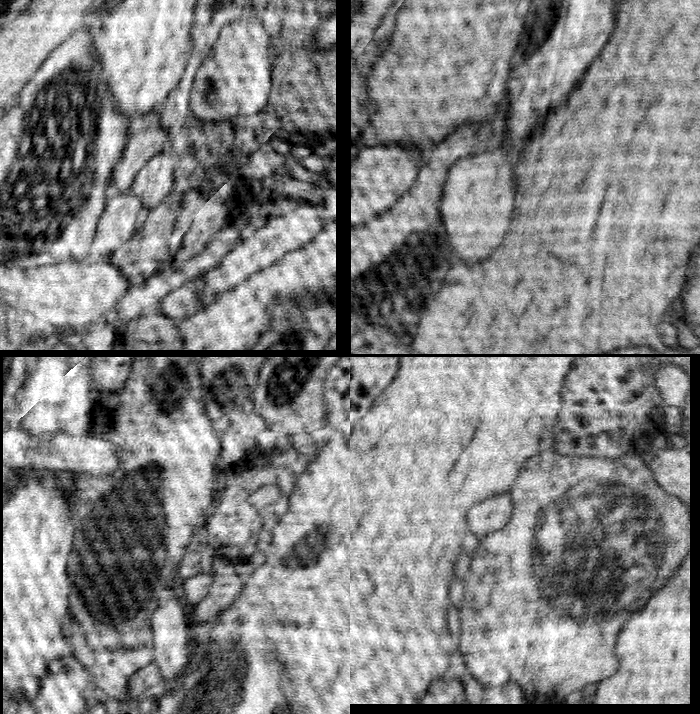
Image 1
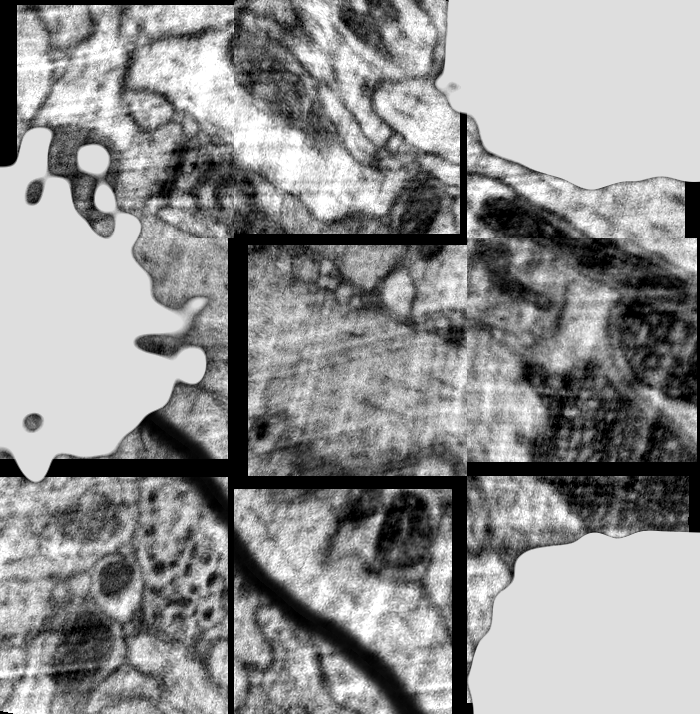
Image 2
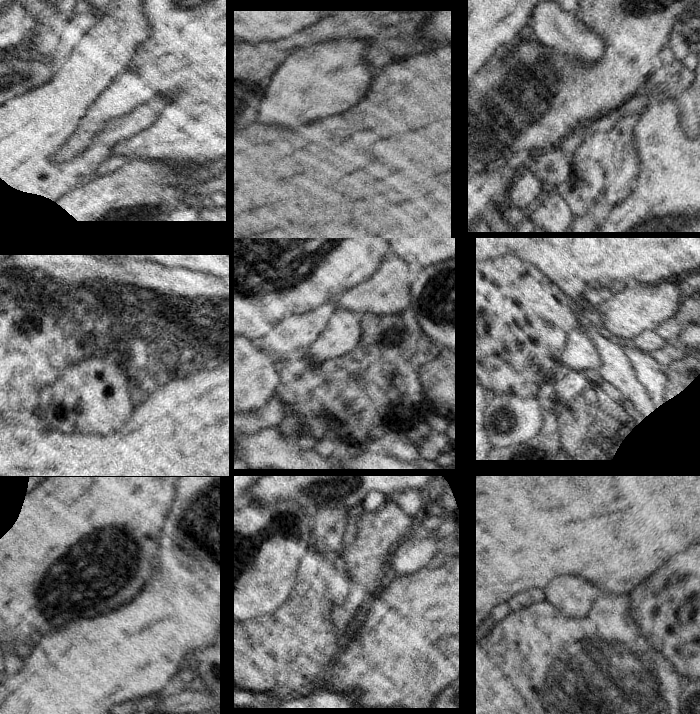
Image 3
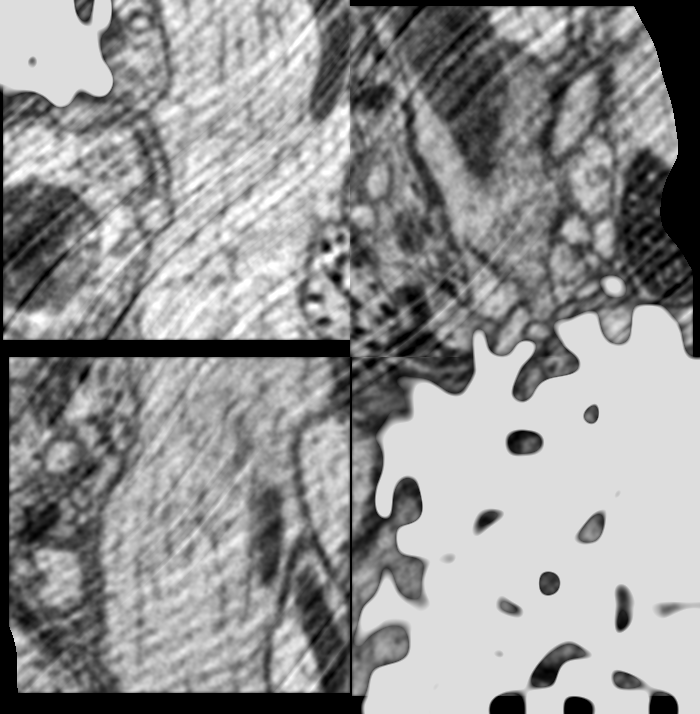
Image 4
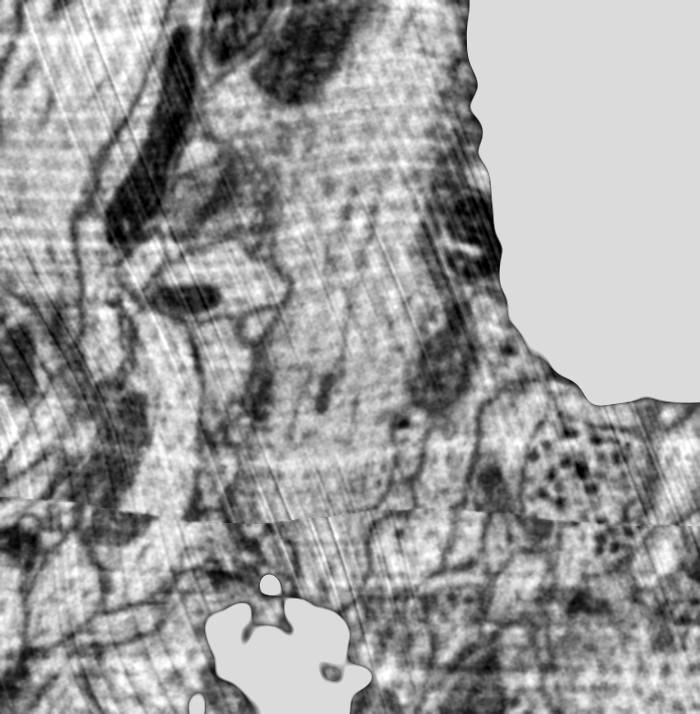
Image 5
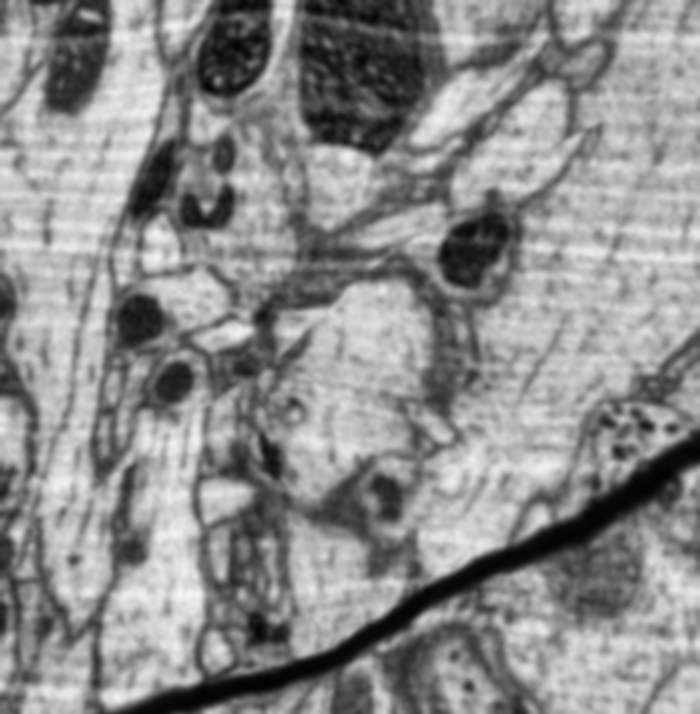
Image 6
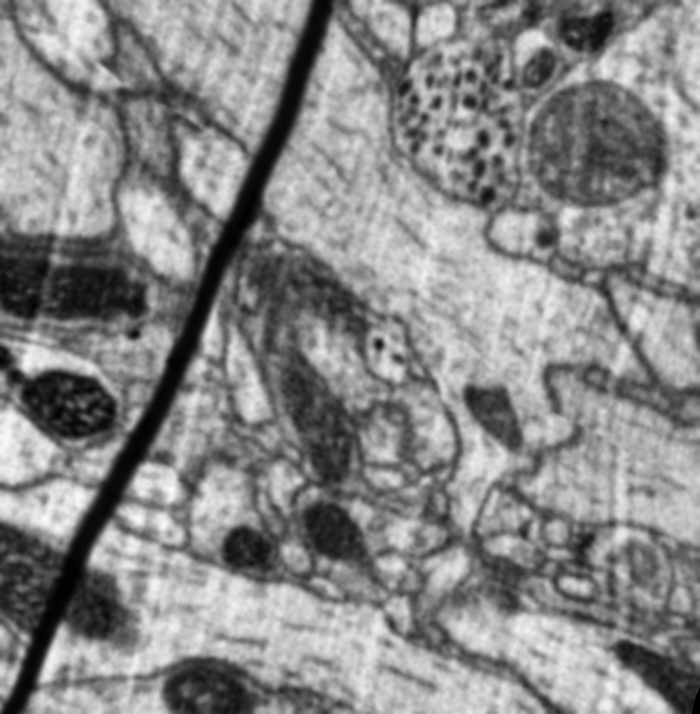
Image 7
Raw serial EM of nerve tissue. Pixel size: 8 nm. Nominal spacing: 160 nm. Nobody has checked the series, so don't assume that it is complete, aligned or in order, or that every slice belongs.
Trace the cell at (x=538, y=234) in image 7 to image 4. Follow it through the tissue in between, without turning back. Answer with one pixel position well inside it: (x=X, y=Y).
(x=152, y=213)

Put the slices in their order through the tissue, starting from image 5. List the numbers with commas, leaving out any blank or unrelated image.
5, 2, 6, 7, 3, 1, 4

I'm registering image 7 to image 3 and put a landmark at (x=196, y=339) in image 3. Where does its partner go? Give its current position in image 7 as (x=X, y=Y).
(x=279, y=285)

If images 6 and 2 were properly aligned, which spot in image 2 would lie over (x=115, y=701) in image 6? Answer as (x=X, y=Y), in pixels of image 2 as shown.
(x=126, y=30)

